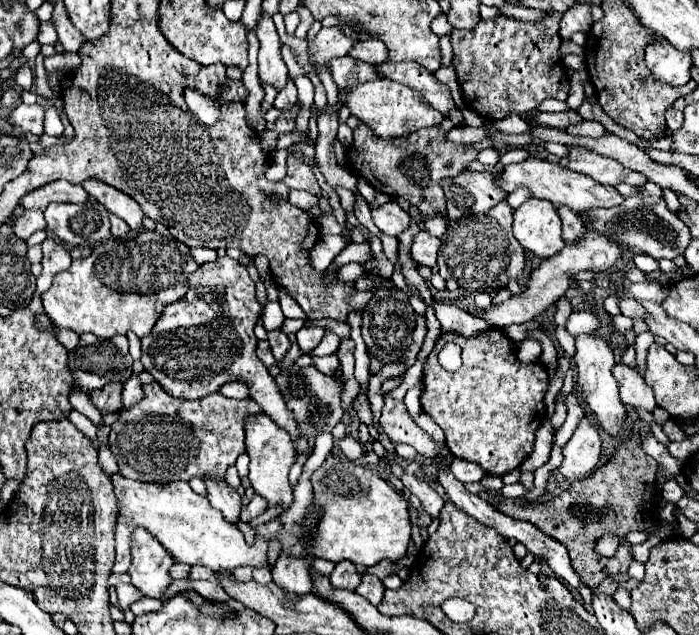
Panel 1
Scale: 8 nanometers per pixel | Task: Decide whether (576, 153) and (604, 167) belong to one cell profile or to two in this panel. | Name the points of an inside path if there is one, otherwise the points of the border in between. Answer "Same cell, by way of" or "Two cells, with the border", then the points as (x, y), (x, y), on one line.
Same cell, by way of (590, 157)

